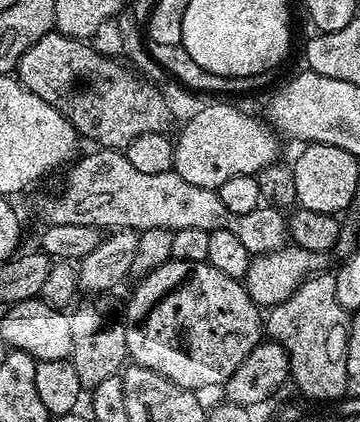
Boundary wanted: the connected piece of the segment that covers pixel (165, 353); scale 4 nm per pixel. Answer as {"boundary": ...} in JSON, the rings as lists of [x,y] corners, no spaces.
{"boundary":[[[171,258],[166,264],[156,266],[134,285],[130,301],[124,304],[129,359],[135,365],[147,367],[180,387],[199,390],[210,388],[213,384],[225,385],[236,366],[240,366],[240,362],[244,362],[244,358],[248,358],[248,354],[252,354],[252,350],[263,339],[264,316],[259,305],[246,293],[245,283],[228,278],[228,274],[220,274],[220,270],[210,264]]]}

